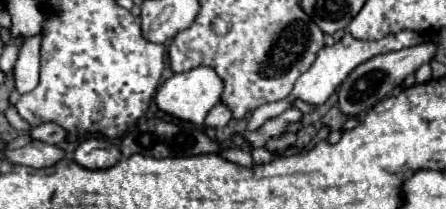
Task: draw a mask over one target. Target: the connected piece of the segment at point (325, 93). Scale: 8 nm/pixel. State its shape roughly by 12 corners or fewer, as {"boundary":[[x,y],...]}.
{"boundary":[[412,30],[376,42],[346,34],[316,62],[280,102],[256,108],[248,130],[292,108],[324,104],[358,64],[422,44]]}

